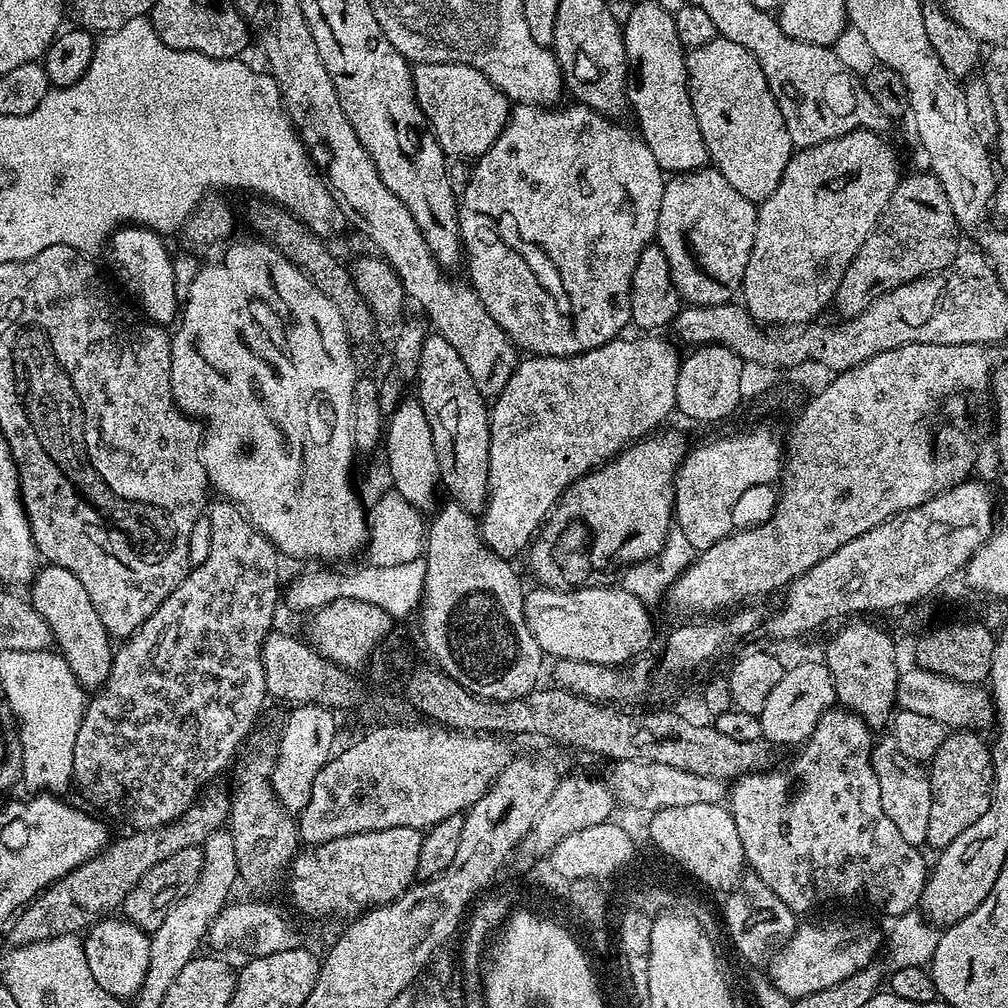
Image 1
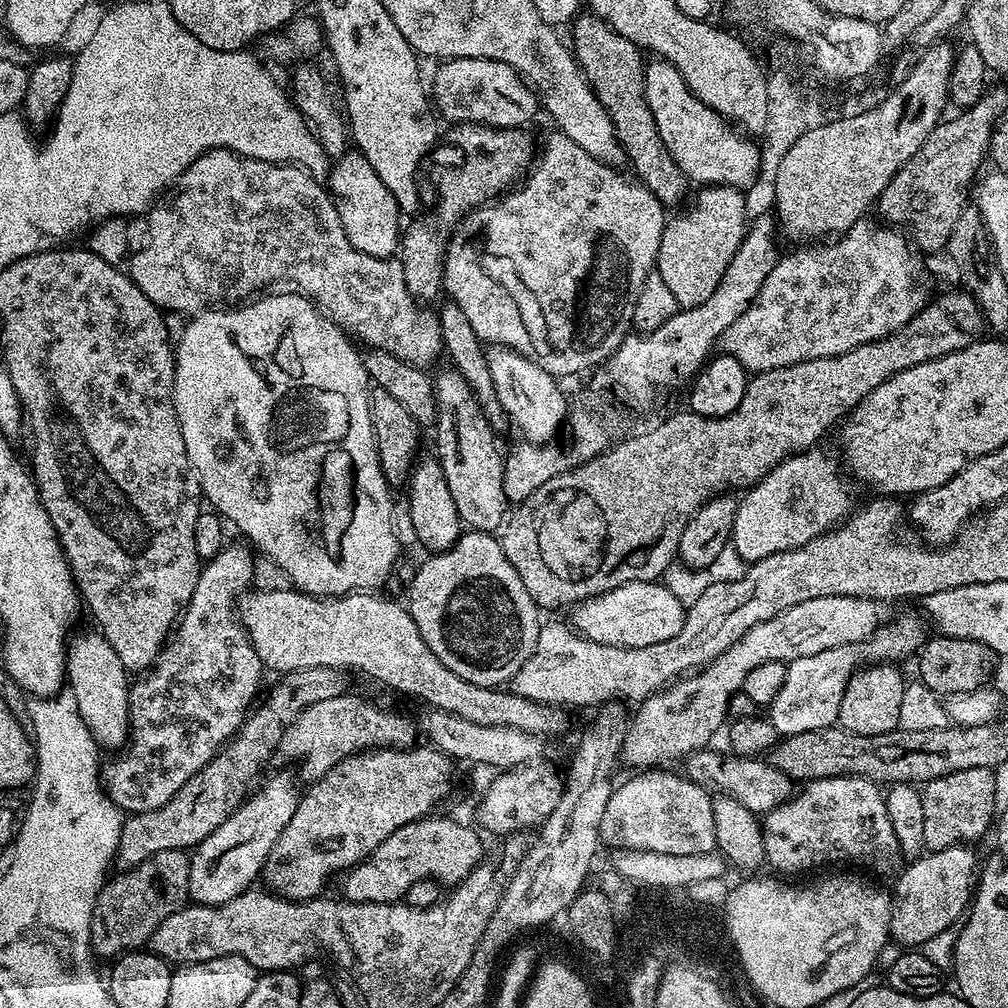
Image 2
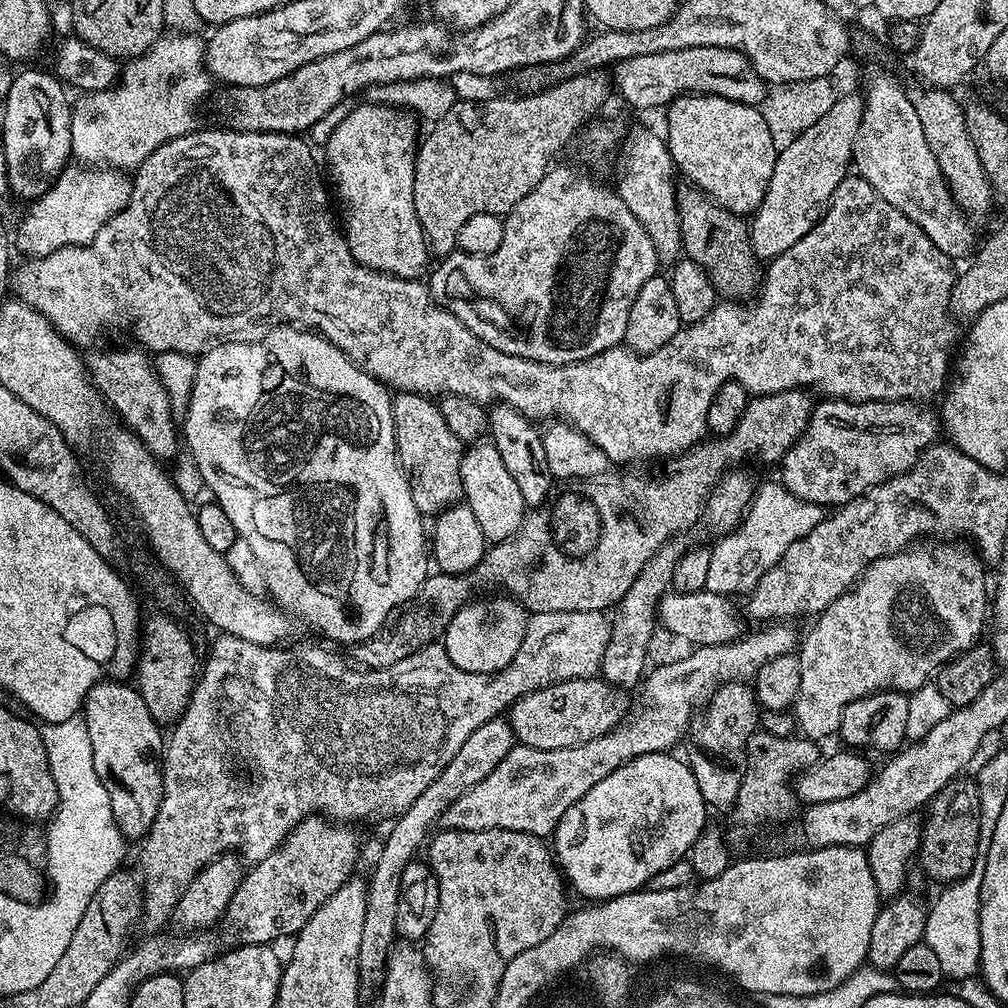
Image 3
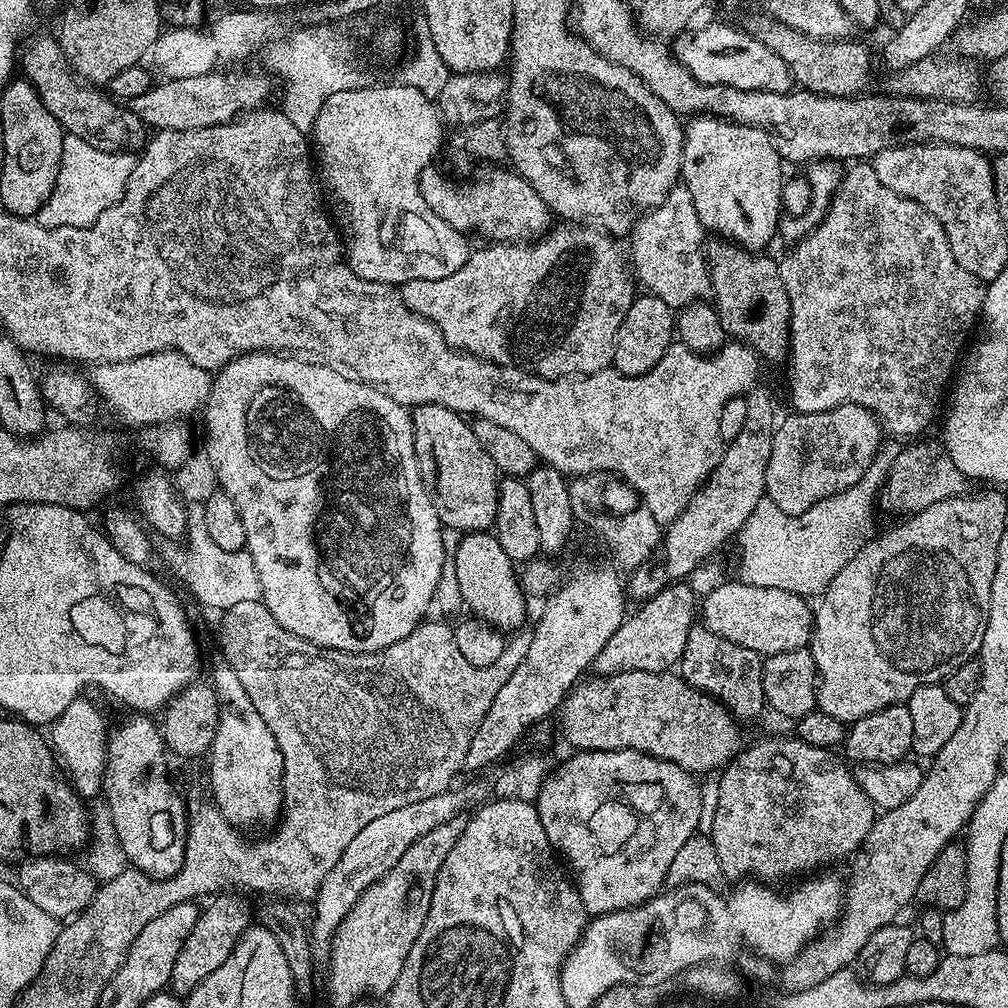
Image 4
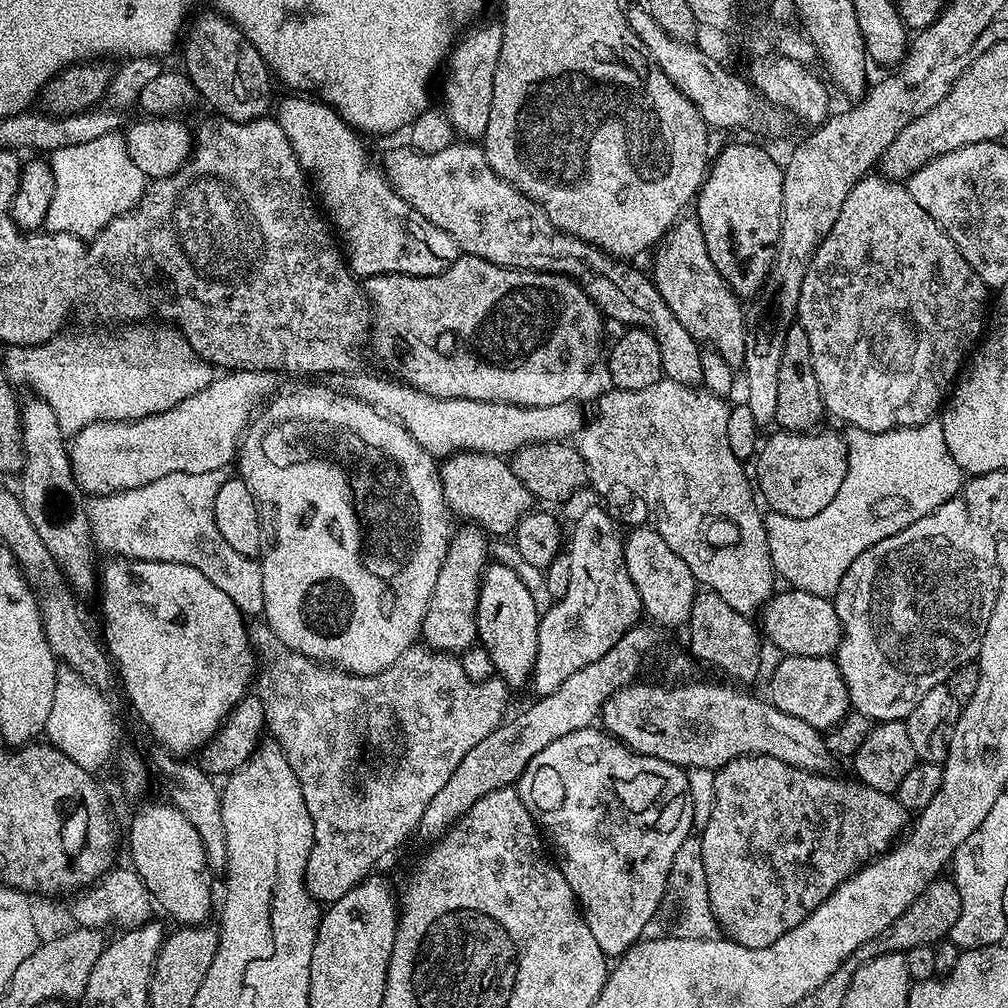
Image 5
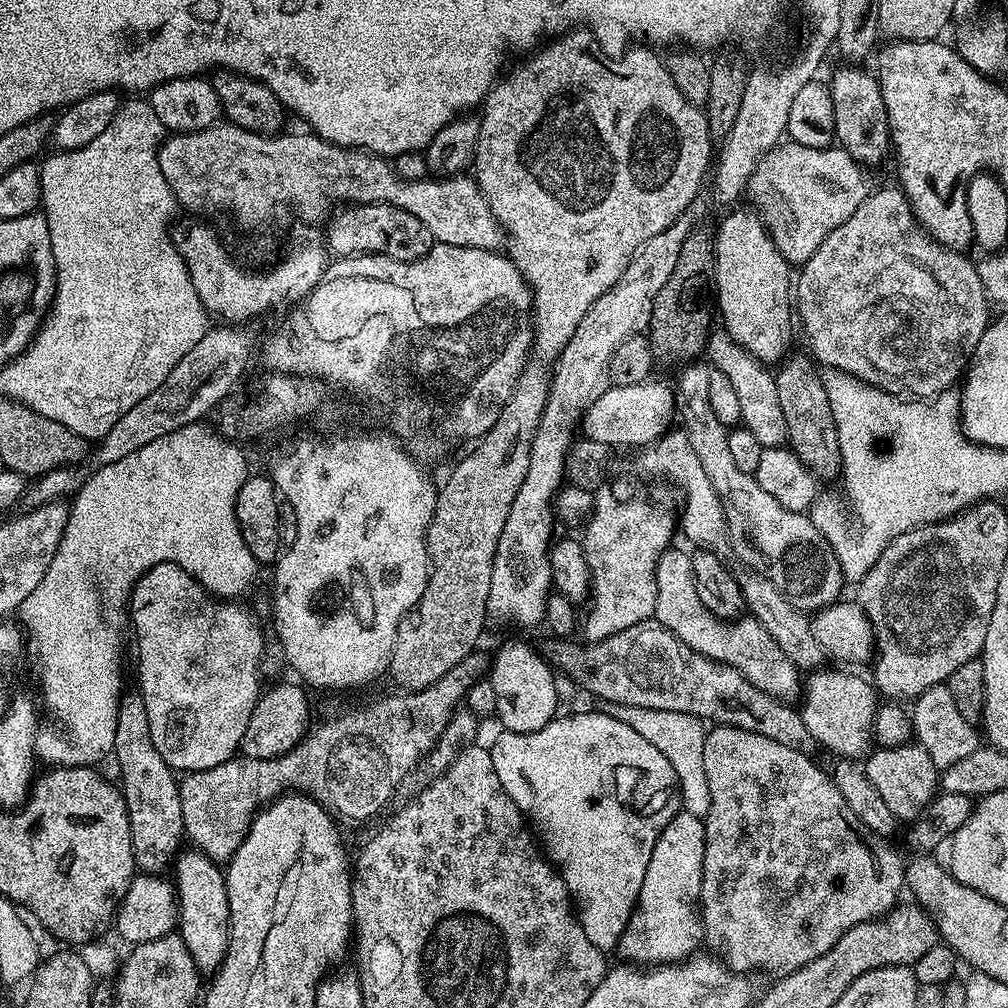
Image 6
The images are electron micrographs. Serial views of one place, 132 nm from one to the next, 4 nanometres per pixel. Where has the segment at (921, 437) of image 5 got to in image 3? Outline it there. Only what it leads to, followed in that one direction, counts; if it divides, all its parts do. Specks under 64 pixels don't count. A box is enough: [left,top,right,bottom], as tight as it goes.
[705,478,826,598]

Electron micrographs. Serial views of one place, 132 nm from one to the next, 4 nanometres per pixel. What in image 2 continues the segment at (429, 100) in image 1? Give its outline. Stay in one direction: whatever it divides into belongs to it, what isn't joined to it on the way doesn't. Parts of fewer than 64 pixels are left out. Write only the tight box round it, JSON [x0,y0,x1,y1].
[430,56,530,129]

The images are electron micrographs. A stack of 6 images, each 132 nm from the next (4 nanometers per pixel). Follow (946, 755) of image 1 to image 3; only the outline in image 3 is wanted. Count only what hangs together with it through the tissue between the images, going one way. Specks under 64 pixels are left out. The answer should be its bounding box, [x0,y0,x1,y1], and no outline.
[918,778,982,886]

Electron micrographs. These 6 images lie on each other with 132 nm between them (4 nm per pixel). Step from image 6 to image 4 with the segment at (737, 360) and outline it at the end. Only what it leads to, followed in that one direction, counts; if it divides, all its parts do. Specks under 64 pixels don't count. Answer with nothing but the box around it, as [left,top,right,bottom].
[630,186,712,310]

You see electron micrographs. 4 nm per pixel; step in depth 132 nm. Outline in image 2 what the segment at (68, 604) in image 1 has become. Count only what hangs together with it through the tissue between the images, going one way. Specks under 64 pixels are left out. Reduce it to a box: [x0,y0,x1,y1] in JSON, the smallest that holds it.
[66,630,130,750]

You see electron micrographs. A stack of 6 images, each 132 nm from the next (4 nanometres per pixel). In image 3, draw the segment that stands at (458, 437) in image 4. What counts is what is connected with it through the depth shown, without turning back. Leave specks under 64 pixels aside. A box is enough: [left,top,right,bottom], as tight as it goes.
[392,391,465,518]

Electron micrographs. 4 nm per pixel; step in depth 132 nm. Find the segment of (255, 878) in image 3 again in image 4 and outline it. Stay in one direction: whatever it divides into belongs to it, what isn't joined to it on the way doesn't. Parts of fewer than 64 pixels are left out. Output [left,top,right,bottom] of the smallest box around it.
[170,894,253,998]

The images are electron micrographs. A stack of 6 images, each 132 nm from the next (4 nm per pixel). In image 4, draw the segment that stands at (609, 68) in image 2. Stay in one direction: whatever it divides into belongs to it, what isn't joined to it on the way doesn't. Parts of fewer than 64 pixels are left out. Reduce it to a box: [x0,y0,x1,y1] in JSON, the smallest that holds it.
[706,242,792,365]

